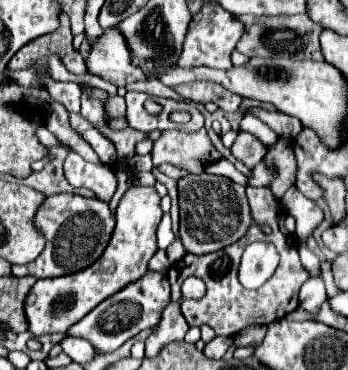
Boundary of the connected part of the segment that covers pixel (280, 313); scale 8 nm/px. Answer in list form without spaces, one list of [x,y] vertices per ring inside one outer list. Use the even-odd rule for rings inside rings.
[[[246,187],[246,195],[252,205],[254,225],[244,235],[244,239],[226,247],[224,251],[216,251],[216,253],[208,253],[208,255],[200,255],[200,257],[186,253],[180,263],[176,263],[168,269],[168,279],[172,285],[172,299],[182,303],[182,315],[186,317],[188,325],[210,325],[216,331],[216,335],[224,335],[224,337],[232,337],[248,325],[254,325],[254,323],[268,325],[268,323],[292,313],[298,307],[298,291],[310,275],[298,259],[294,235],[288,233],[284,227],[286,211],[280,207],[280,203],[274,197],[274,193],[270,191],[270,187]],[[264,225],[268,225],[272,229],[270,235],[262,233]],[[252,241],[270,241],[270,243],[274,243],[274,247],[280,253],[280,265],[278,265],[276,273],[260,289],[244,289],[238,281],[238,267],[240,267],[242,251]],[[190,275],[200,277],[206,283],[206,295],[198,301],[184,299],[180,293],[182,281]]]

